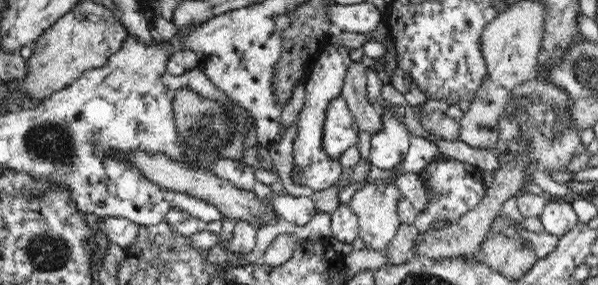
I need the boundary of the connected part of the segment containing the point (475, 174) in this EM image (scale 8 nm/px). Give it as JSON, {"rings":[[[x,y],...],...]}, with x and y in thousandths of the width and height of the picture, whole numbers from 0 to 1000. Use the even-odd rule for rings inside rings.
{"rings":[[[739,540],[719,565],[699,607],[699,621],[712,642],[716,705],[714,730],[699,744],[691,782],[704,818],[717,811],[717,804],[746,796],[747,775],[759,786],[781,740],[788,740],[811,691],[814,670],[806,604],[801,593],[766,558],[744,561]]]}

